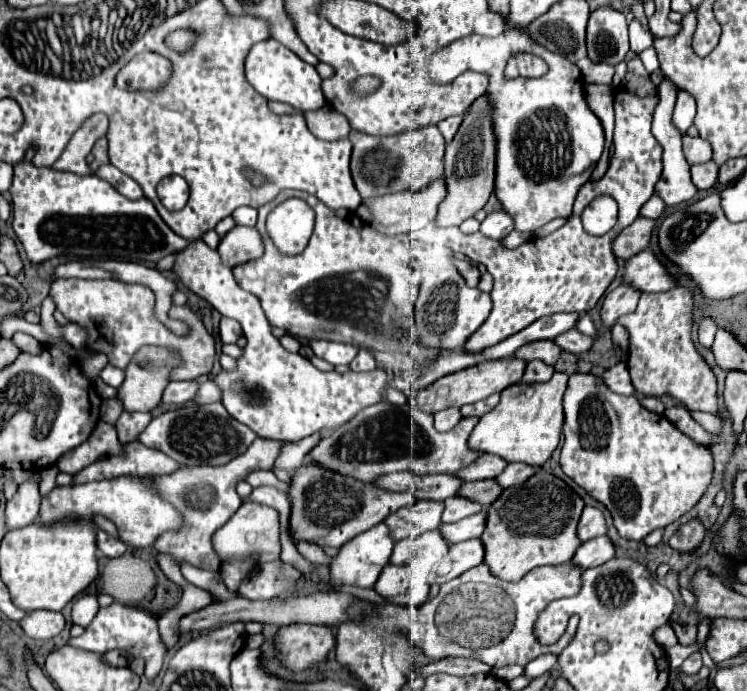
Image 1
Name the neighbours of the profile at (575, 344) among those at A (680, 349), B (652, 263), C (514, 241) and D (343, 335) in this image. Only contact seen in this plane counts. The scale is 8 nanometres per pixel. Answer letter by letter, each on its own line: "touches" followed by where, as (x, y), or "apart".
A: apart
B: apart
C: apart
D: touches (564, 332)

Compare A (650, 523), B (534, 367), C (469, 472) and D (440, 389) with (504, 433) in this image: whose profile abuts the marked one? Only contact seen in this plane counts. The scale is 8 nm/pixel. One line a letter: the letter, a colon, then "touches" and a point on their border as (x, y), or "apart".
A: touches (563, 406)
B: touches (538, 382)
C: touches (497, 455)
D: touches (509, 386)

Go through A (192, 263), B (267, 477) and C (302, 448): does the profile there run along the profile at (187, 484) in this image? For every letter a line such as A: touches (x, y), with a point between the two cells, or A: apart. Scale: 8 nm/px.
A: touches (270, 439)
B: touches (257, 469)
C: touches (278, 454)

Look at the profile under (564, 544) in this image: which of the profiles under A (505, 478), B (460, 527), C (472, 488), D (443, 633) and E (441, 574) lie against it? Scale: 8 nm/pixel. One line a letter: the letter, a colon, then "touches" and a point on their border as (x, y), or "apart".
A: touches (523, 482)
B: touches (485, 523)
C: touches (497, 498)
D: touches (525, 574)
E: touches (484, 548)

